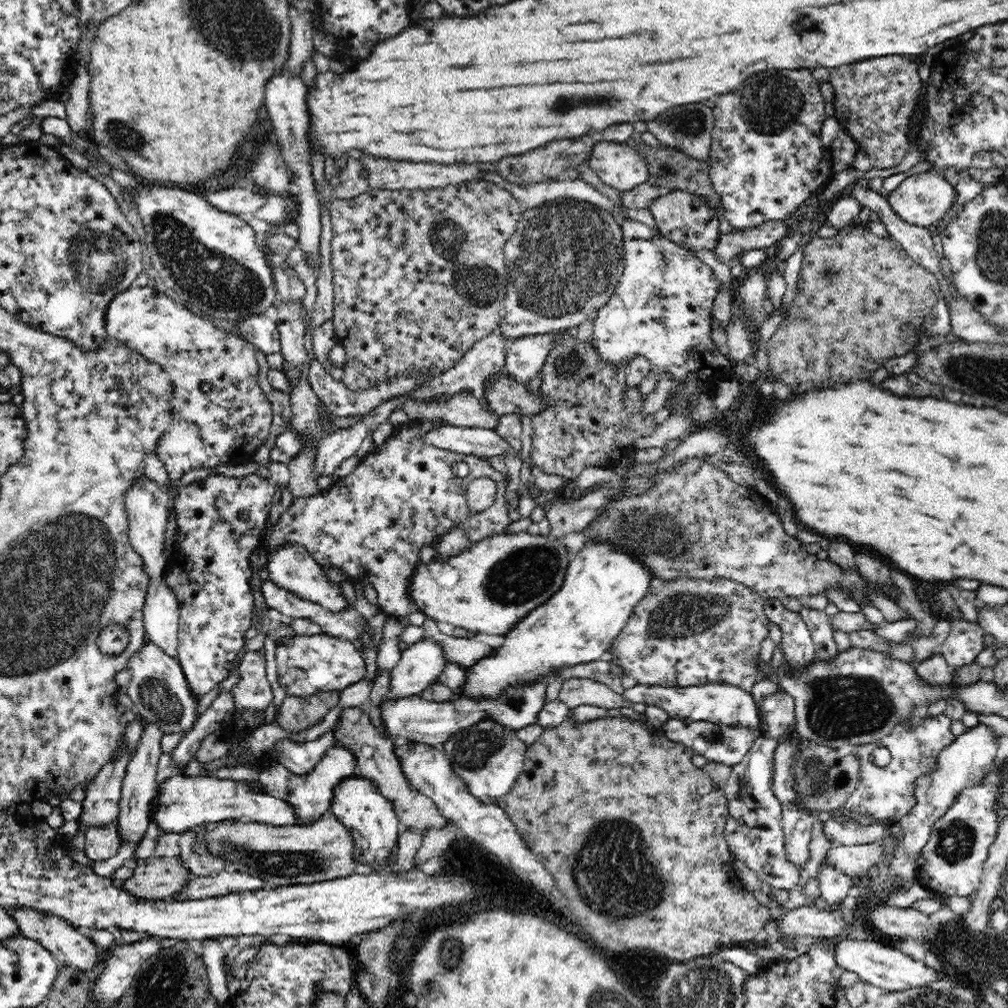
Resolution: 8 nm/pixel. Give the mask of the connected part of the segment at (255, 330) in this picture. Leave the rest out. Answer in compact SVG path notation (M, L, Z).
M246 316L234 322L241 332L240 338L252 343L265 355L280 352L280 331L273 316Z

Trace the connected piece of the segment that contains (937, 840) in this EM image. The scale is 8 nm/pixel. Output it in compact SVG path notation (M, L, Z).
M992 769L982 781L982 785L964 787L954 804L934 822L926 846L916 858L915 875L918 884L933 894L946 896L974 896L979 891L983 879L984 866L988 860L988 850L999 832L999 820L992 805L997 799L996 769Z

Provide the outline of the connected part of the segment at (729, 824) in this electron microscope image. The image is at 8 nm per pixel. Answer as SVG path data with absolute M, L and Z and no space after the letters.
M758 733L753 746L742 762L731 767L724 792L728 799L728 816L724 826L724 838L734 854L757 874L761 882L768 882L777 889L789 891L800 884L800 873L791 862L788 863L782 818L782 803L774 795L774 758L778 740Z

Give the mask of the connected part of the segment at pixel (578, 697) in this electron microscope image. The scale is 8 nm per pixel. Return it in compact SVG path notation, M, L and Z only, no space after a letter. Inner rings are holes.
M589 679L559 680L562 687L558 698L568 706L569 709L590 704L598 708L621 708L622 706L632 706L624 695L612 692L612 690L602 683L597 683Z

